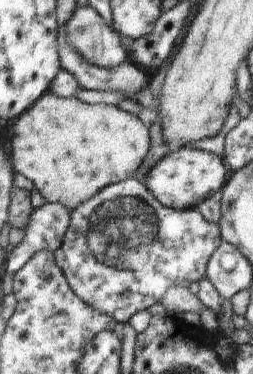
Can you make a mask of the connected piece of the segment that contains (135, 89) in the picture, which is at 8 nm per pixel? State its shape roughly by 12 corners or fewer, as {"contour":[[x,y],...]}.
{"contour":[[59,26],[62,69],[82,89],[116,91],[132,99],[149,84],[130,58],[115,69],[84,61]]}

